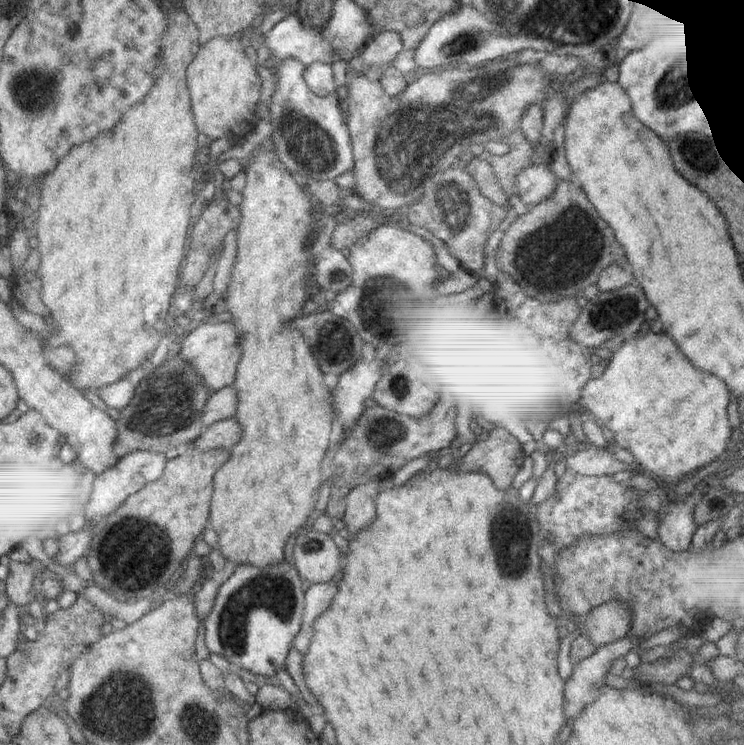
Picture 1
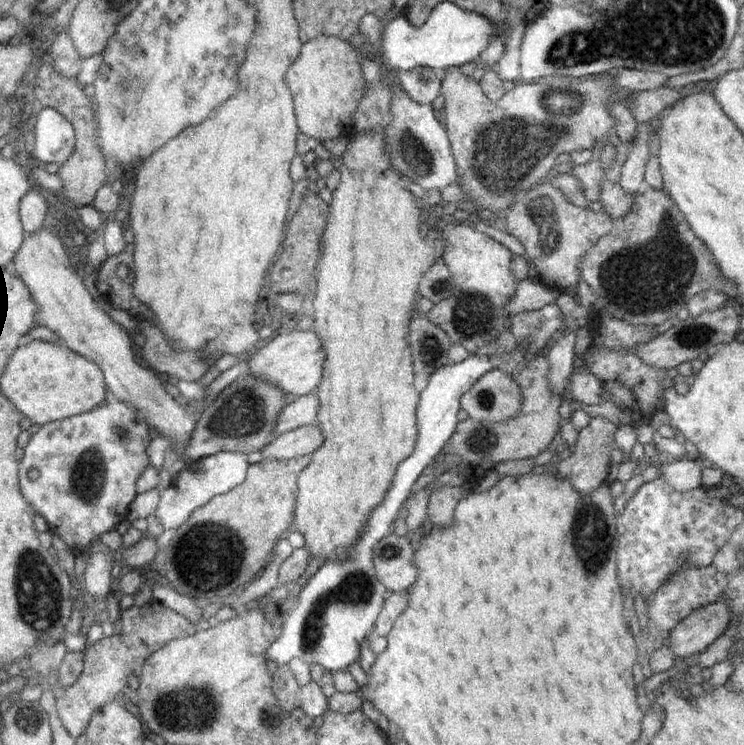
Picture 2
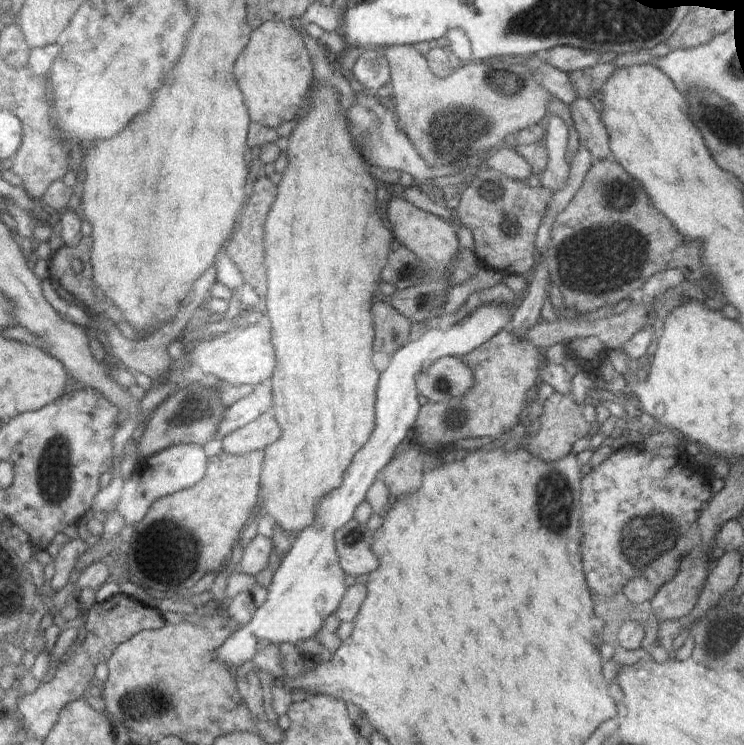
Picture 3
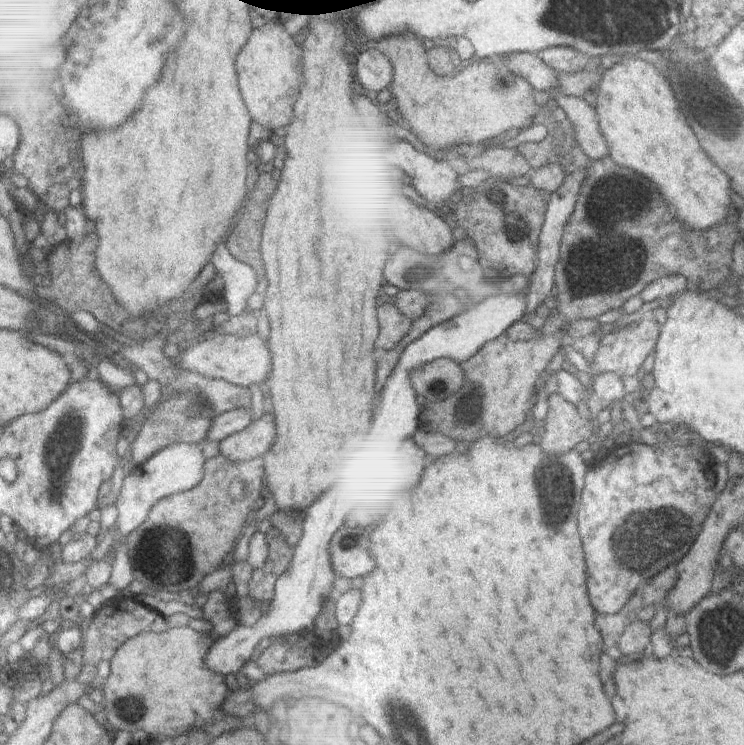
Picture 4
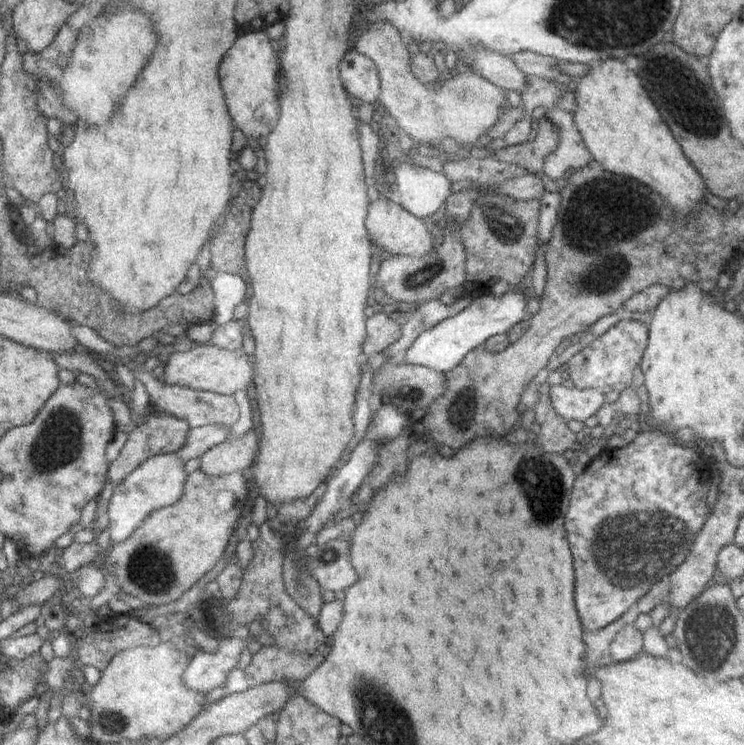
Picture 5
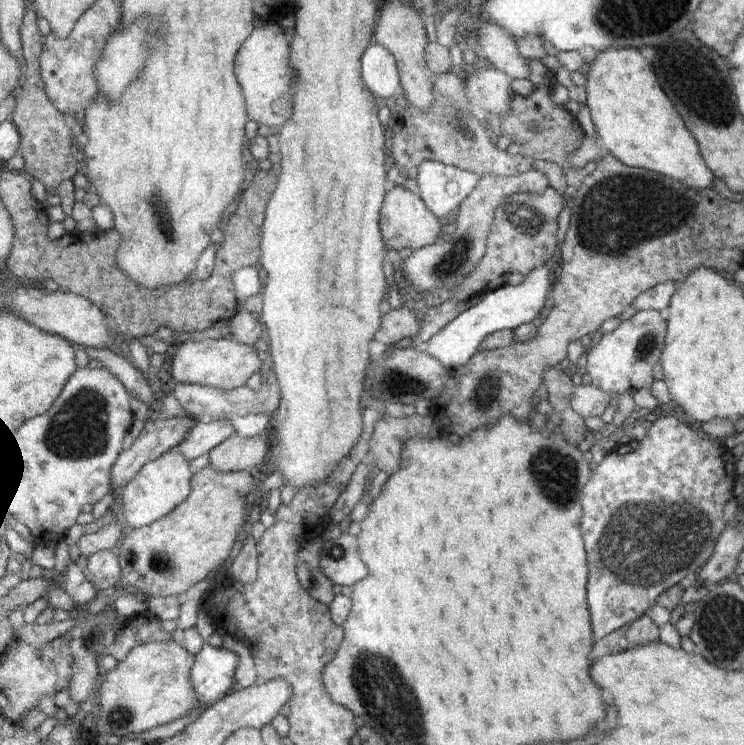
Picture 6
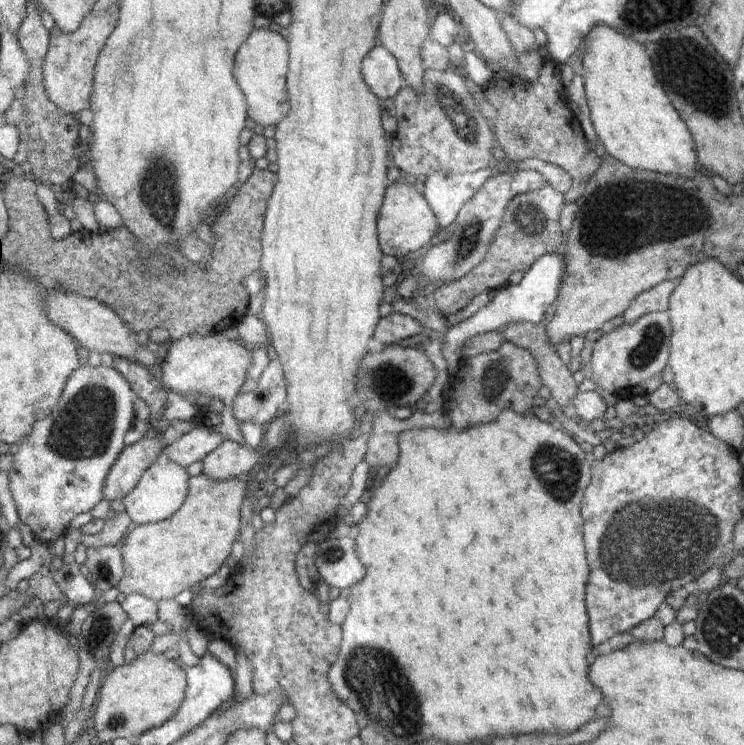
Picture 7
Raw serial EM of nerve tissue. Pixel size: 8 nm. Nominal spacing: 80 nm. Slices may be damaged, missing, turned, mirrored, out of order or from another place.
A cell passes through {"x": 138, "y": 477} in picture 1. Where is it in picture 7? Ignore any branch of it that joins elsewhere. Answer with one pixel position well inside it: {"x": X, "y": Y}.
{"x": 163, "y": 489}

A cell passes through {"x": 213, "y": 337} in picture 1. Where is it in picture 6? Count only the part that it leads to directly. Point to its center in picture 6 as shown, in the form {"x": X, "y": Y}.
{"x": 223, "y": 364}

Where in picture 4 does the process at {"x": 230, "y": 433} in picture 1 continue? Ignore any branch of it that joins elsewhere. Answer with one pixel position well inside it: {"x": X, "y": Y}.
{"x": 257, "y": 440}

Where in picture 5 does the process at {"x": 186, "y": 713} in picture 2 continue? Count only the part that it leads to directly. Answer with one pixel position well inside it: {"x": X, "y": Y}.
{"x": 142, "y": 695}

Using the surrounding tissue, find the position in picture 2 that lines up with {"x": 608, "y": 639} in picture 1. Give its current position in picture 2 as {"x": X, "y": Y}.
{"x": 685, "y": 655}

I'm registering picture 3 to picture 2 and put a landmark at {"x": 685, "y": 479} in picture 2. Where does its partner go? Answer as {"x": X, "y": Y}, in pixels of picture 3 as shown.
{"x": 646, "y": 453}

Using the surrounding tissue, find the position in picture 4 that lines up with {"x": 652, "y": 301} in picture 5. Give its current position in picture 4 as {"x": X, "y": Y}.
{"x": 667, "y": 295}

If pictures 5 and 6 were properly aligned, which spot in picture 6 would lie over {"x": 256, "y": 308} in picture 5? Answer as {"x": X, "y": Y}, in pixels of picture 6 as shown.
{"x": 271, "y": 299}

